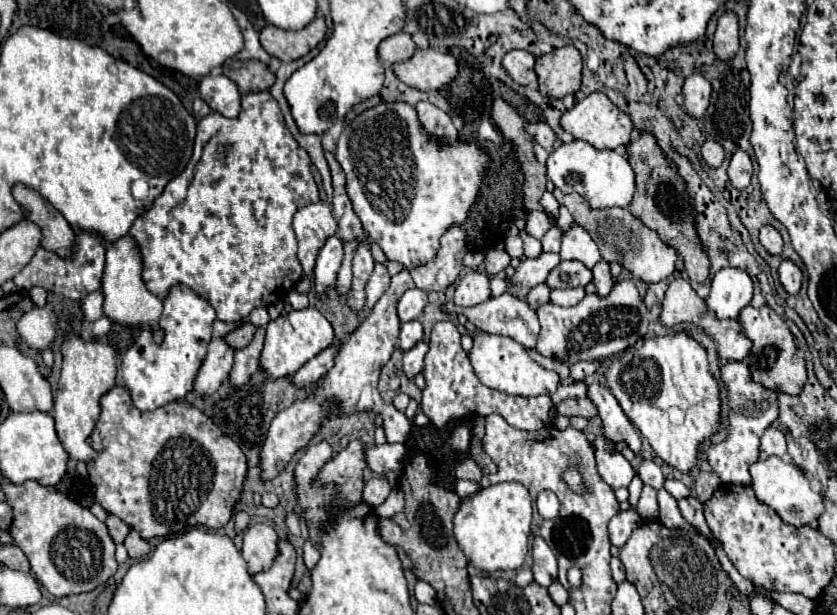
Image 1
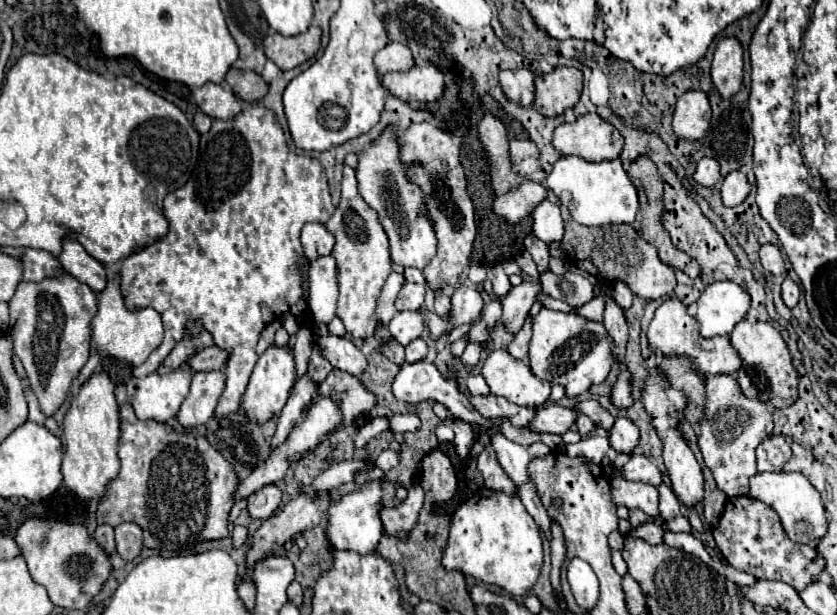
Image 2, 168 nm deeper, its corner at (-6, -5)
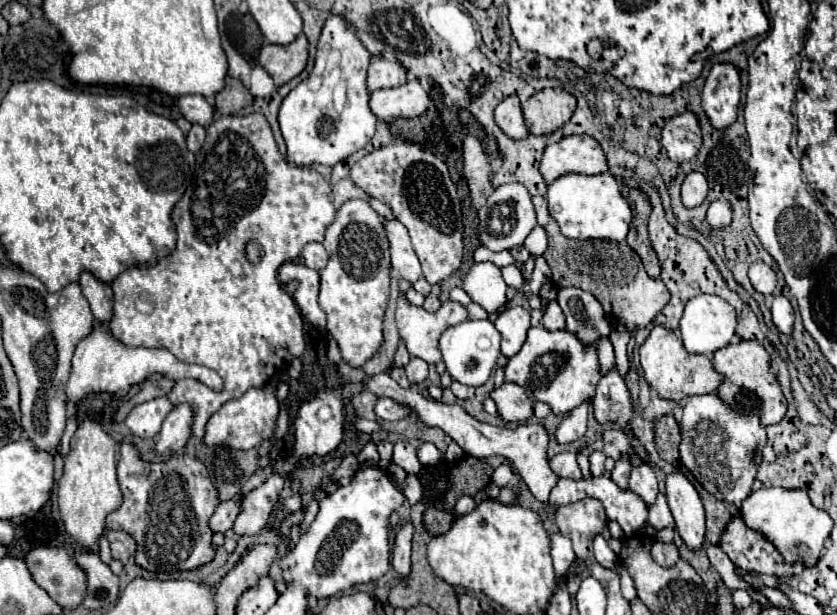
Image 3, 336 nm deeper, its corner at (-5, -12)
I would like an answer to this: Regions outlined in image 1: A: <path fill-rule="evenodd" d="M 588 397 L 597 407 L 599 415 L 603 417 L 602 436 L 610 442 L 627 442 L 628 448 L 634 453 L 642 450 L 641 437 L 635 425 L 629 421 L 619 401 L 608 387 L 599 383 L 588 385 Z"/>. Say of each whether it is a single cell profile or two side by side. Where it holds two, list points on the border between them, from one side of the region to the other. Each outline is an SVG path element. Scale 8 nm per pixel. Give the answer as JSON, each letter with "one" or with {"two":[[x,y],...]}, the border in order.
{"A":"one"}

